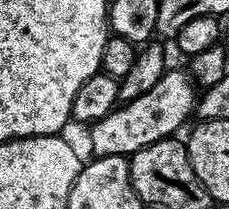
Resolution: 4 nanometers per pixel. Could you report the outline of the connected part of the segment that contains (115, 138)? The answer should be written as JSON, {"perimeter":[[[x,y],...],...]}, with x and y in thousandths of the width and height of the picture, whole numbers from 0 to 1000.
{"perimeter":[[[725,330],[721,359],[664,421],[642,421],[624,459],[515,502],[511,522],[450,555],[450,574],[402,589],[384,608],[402,732],[424,746],[572,746],[694,670],[760,656],[825,545],[834,565],[869,464],[847,378],[803,330],[790,335]]]}

